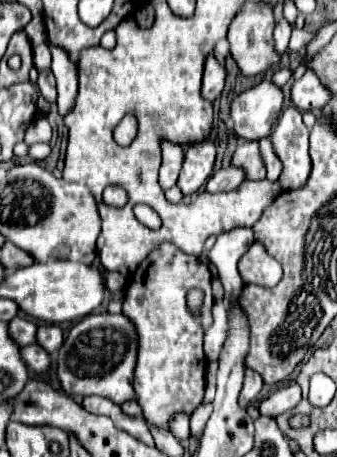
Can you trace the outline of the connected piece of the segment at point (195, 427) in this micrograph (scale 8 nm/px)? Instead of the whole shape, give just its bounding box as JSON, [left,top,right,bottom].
[191,402,213,436]

